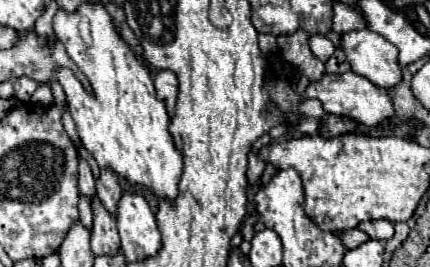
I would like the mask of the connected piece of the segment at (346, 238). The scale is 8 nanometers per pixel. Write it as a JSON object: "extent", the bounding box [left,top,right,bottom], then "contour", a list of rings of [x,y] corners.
{"extent":[340,228,370,248],"contour":[[[352,228],[352,230],[346,230],[346,232],[342,232],[340,234],[340,238],[342,238],[342,242],[344,242],[344,246],[346,248],[358,248],[360,244],[364,244],[364,242],[368,242],[370,240],[370,236],[368,234],[364,234],[360,228]]]}

